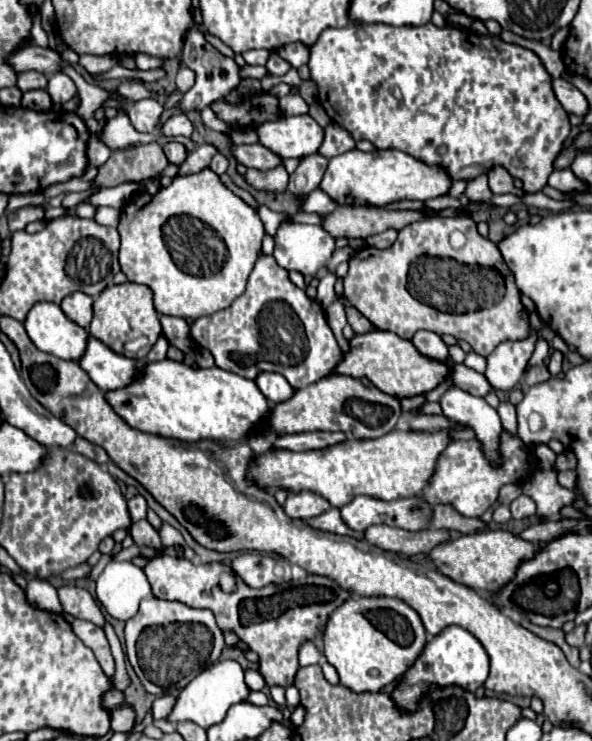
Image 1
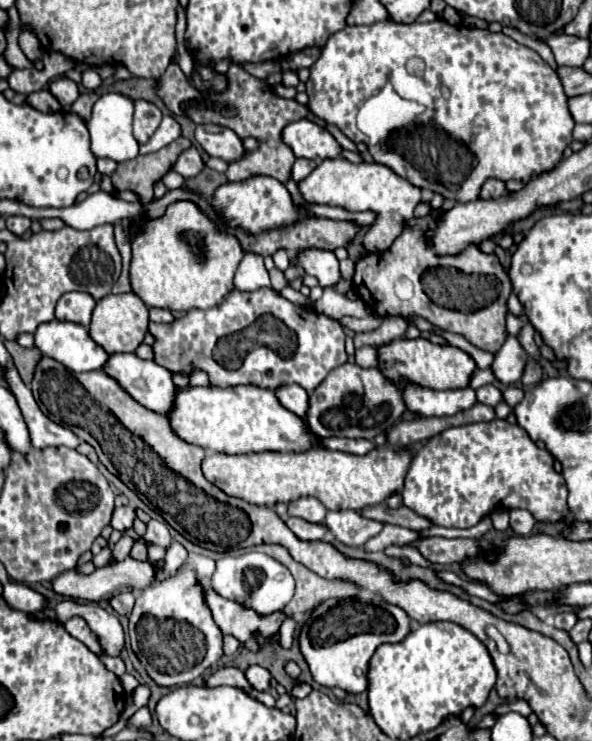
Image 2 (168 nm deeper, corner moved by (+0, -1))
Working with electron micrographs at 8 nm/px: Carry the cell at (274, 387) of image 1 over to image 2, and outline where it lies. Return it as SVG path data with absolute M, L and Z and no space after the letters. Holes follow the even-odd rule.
M284 384L284 386L276 388L274 394L286 410L304 418L304 410L308 408L308 392L306 390L300 390L300 386L296 386L296 384Z

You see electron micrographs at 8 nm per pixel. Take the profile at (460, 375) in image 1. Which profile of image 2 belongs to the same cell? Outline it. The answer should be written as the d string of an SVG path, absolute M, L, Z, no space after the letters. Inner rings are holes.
M486 384L486 386L480 386L476 390L476 396L478 396L478 402L482 404L488 404L488 406L496 406L500 400L502 400L502 392L492 386L492 384Z

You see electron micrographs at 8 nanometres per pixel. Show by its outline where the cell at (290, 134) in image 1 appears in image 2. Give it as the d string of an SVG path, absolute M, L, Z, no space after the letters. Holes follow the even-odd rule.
M306 118L288 124L282 130L282 142L294 152L296 158L308 158L316 162L336 158L342 150L326 128Z

